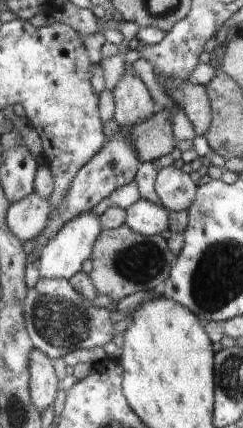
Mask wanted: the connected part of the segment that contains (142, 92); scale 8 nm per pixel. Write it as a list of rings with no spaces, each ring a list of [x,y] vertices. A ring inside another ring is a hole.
[[[132,70],[123,73],[112,93],[115,97],[115,113],[112,119],[117,121],[120,128],[145,121],[158,110],[143,80]]]

